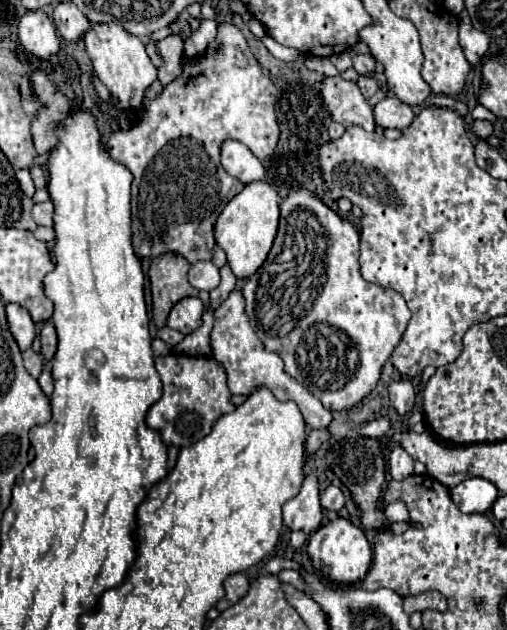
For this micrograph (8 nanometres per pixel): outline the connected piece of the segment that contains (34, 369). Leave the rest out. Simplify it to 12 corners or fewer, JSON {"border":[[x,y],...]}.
{"border":[[31,348],[23,352],[25,370],[39,378],[43,370],[41,356]]}

